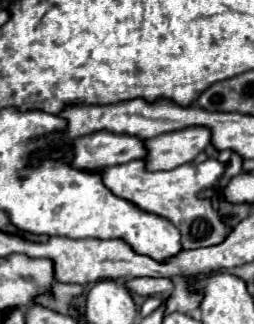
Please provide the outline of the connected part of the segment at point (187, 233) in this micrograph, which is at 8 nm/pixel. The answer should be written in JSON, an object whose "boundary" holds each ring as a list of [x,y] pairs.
{"boundary":[[[136,159],[124,165],[108,167],[108,169],[94,169],[92,173],[100,173],[100,177],[104,177],[104,185],[108,185],[108,189],[112,189],[116,197],[124,197],[126,201],[132,201],[138,209],[156,213],[172,221],[172,225],[176,225],[176,229],[182,235],[182,247],[196,249],[196,247],[208,247],[208,245],[216,245],[224,241],[224,237],[230,231],[230,227],[226,227],[220,221],[218,211],[214,209],[212,201],[198,199],[200,191],[214,187],[216,179],[224,175],[224,169],[226,165],[220,163],[218,159],[208,159],[204,163],[184,163],[172,171],[146,173],[144,161]]]}

